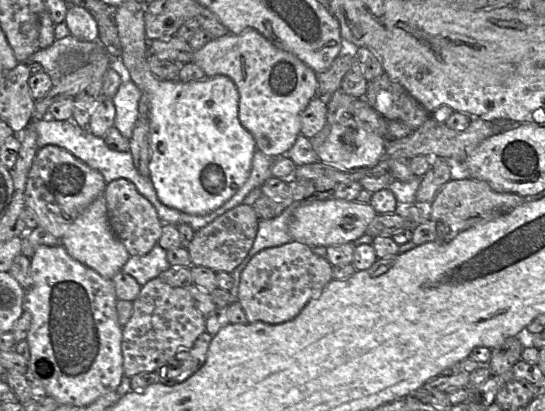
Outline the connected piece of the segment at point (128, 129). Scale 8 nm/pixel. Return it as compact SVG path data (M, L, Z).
M129 81L121 83L112 97L115 107L113 126L128 139L132 136L133 128L138 118L138 103L141 94L142 92L134 82Z

